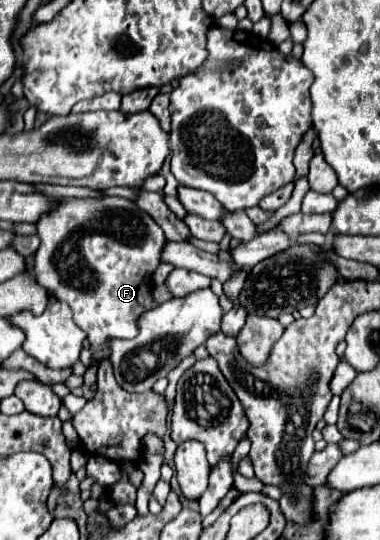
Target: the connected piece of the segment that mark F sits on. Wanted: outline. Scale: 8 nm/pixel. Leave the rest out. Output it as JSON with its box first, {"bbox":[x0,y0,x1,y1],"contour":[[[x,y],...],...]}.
{"bbox":[34,197,166,361],"contour":[[[62,197],[56,201],[60,201],[60,205],[56,205],[56,211],[52,209],[48,217],[40,217],[36,225],[42,243],[36,251],[34,273],[42,287],[54,293],[56,299],[70,305],[76,325],[88,333],[88,339],[92,343],[92,359],[100,361],[108,357],[106,341],[110,337],[136,337],[136,319],[144,311],[156,307],[150,297],[150,279],[160,263],[160,249],[164,247],[166,237],[164,231],[152,221],[152,217],[148,217],[148,213],[144,213],[136,207],[134,201],[124,197]]]}

